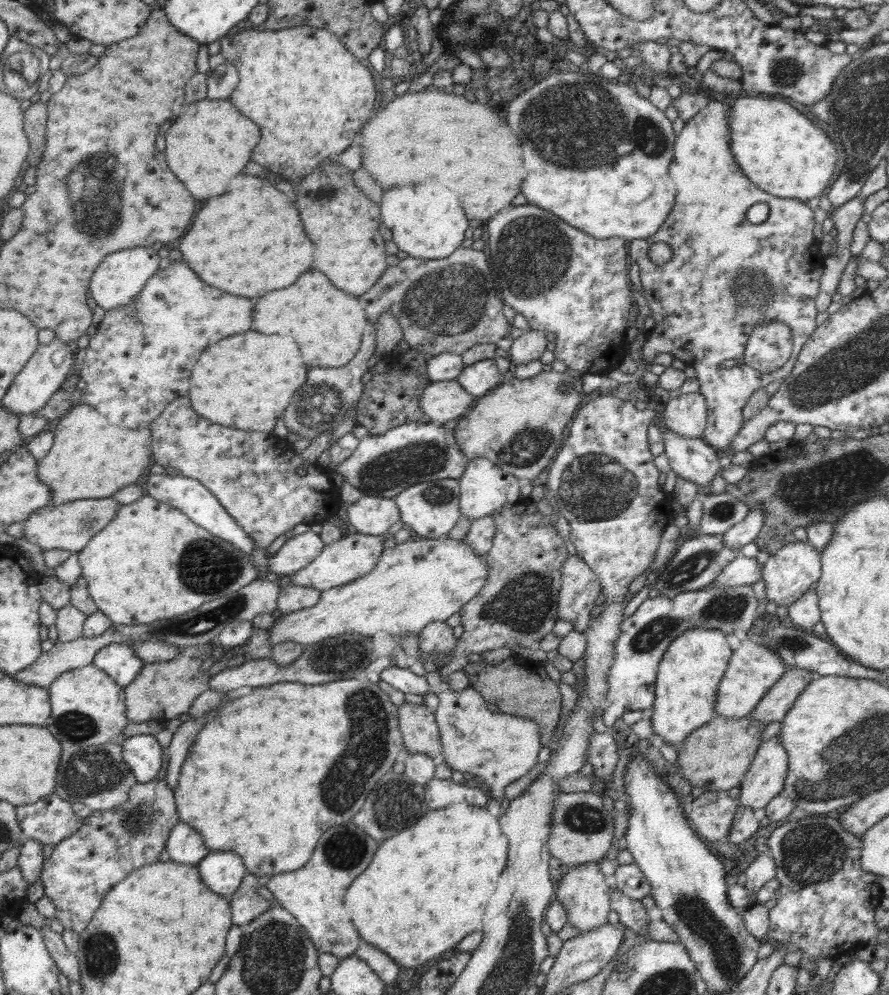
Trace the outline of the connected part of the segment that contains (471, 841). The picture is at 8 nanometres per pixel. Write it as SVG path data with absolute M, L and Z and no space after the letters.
M466 801L457 802L441 809L429 809L426 814L416 821L414 826L402 830L400 834L396 834L394 838L388 838L376 852L372 864L350 884L348 888L348 894L344 898L344 904L350 908L350 918L356 926L356 930L360 932L360 936L382 950L386 950L386 954L392 956L392 959L396 961L400 966L405 966L406 968L416 969L418 966L436 958L450 950L470 932L474 930L482 930L482 916L484 916L484 910L488 906L490 897L492 897L495 892L494 884L500 876L500 872L506 868L506 860L508 860L507 854L509 850L509 840L508 837L502 832L502 828L499 823L499 817L492 815L486 807L478 807L466 803Z

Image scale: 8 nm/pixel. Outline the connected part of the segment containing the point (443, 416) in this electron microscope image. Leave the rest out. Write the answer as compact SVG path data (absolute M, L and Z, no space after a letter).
M457 380L438 381L424 387L418 405L426 417L443 425L448 420L462 418L466 410L474 406L476 399Z

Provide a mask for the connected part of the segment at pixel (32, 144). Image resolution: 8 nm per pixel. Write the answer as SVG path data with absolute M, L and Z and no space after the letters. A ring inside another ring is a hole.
M37 101L24 111L24 131L29 139L28 164L41 166L42 156L46 151L48 113L46 103Z

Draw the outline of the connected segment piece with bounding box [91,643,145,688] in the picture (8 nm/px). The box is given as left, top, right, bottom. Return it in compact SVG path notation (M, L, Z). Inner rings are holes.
M117 643L102 648L91 663L123 688L136 679L145 664L131 646Z

